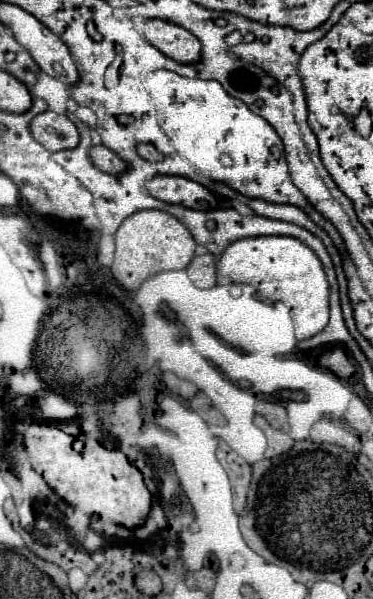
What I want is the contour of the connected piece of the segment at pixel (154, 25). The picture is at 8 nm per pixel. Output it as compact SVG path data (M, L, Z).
M146 19L140 29L146 41L166 57L178 63L196 63L200 59L200 41L188 29L162 19Z

